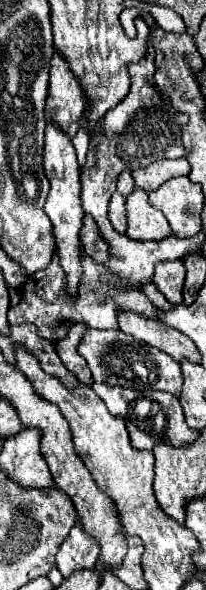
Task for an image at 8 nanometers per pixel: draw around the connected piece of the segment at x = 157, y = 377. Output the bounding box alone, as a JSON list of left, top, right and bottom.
[78,328,182,396]

